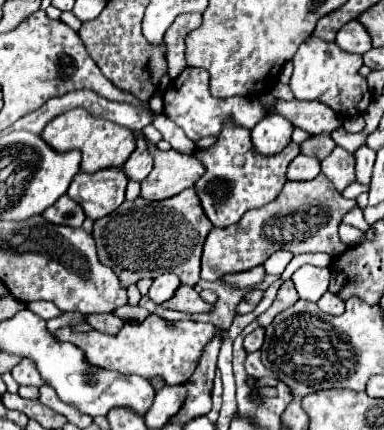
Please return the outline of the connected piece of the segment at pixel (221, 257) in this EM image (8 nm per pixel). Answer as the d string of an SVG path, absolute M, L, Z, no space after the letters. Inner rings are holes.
M319 174L309 182L287 182L273 202L249 210L239 220L239 224L213 228L209 232L203 246L201 280L213 282L229 272L245 272L263 264L277 250L289 250L293 254L327 252L329 256L335 256L337 252L343 252L347 248L345 244L341 244L337 234L339 222L343 214L347 214L355 206L355 200L345 200L341 192L333 188L333 184L327 184L325 174Z

